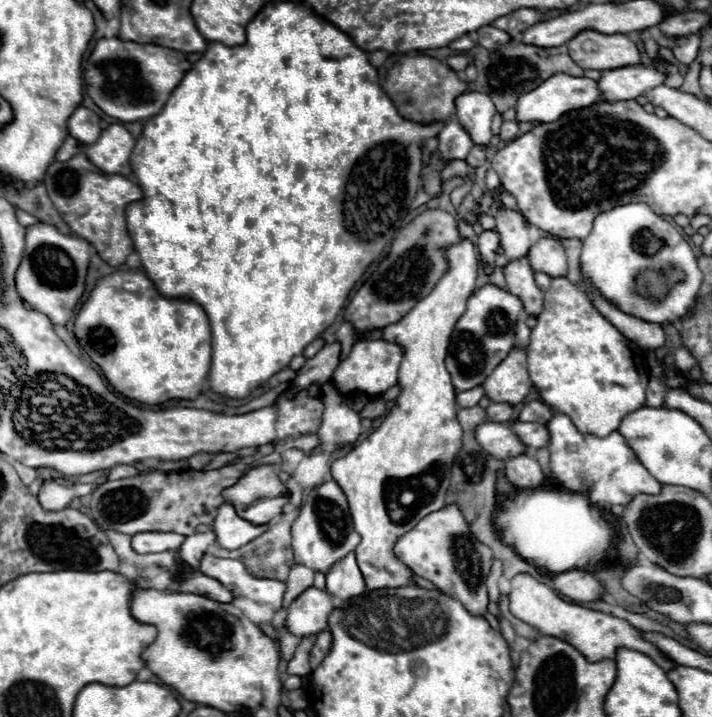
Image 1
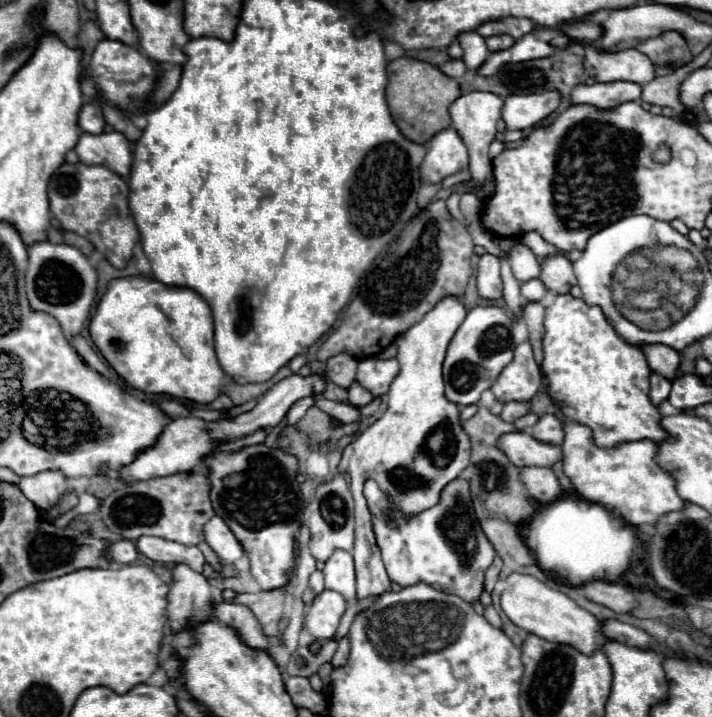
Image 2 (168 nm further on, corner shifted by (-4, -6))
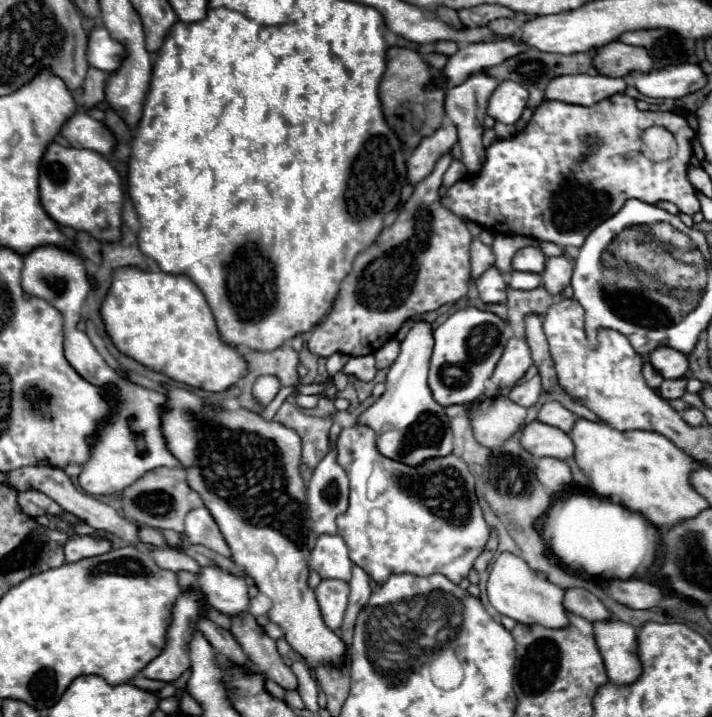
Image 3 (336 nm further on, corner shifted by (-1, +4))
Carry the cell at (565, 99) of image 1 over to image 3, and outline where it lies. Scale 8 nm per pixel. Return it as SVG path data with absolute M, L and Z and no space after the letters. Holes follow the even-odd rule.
M504 80L498 84L496 92L492 92L486 116L492 116L496 122L502 124L516 124L526 104L528 104L528 90L512 80Z

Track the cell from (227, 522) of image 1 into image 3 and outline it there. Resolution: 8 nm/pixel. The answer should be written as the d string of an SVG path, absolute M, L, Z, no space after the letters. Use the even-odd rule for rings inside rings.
M204 506L194 508L192 512L186 514L184 538L190 544L202 544L202 546L206 546L222 556L230 556L230 548L228 548L226 540L222 538L218 524L210 516L208 508L204 508Z

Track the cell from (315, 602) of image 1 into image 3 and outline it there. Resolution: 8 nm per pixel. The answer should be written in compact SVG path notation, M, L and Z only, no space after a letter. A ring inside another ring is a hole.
M322 580L316 588L316 598L322 610L322 618L328 628L338 630L342 626L344 610L348 606L348 582L344 580Z

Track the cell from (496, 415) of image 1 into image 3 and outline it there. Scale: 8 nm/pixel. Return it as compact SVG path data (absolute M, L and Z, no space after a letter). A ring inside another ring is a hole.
M536 374L534 378L530 380L524 380L520 384L516 384L512 390L510 390L510 400L514 400L516 404L524 406L524 408L530 408L538 402L540 398L540 392L542 392L542 384L540 384L540 376Z

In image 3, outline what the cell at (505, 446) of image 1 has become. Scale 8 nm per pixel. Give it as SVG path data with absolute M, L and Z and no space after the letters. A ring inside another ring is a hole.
M538 420L522 428L522 446L538 458L552 456L566 460L574 456L574 444L570 434Z

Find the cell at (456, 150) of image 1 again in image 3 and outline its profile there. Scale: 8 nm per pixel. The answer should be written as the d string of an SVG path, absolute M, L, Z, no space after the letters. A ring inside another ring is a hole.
M452 124L442 126L432 136L424 138L412 150L412 154L406 160L406 164L408 164L408 184L418 184L420 180L424 180L434 170L436 160L444 152L448 152L456 140L458 140L458 136L456 136L456 128Z

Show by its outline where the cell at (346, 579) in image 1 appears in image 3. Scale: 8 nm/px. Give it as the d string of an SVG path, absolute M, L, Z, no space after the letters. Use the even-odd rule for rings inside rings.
M324 534L318 536L316 546L312 550L310 556L310 570L318 572L320 578L338 578L348 582L350 580L350 572L352 572L352 560L348 558L348 546L344 544L344 540L338 534Z

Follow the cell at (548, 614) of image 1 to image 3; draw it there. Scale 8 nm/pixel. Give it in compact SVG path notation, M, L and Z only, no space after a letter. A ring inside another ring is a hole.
M502 552L490 568L490 576L486 582L486 594L492 608L496 608L502 616L514 618L522 624L540 624L546 628L564 628L568 626L566 610L562 604L564 590L544 576L538 576L522 558Z

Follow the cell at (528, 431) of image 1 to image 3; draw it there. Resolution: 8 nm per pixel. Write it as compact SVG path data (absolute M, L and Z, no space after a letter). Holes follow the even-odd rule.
M546 402L542 408L540 408L540 414L538 414L538 420L544 422L544 424L550 424L550 426L556 426L564 432L570 432L572 426L576 424L578 416L572 414L570 410L566 410L560 402Z

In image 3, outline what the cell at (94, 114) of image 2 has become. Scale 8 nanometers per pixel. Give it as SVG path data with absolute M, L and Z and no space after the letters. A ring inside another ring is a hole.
M92 66L88 68L86 82L84 82L84 94L82 94L82 100L84 100L86 108L92 108L92 106L96 106L98 102L104 100L106 78L108 78L108 72L92 68Z

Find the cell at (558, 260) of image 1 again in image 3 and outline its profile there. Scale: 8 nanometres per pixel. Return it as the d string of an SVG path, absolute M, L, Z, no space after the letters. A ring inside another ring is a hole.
M566 256L548 258L546 270L542 272L542 278L544 278L544 286L548 288L548 292L552 296L560 296L562 290L570 284L572 268L574 268L574 262L568 260Z

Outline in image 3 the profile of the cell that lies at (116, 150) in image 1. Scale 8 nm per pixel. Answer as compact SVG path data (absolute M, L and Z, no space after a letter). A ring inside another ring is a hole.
M76 110L64 122L60 134L74 148L88 148L88 150L96 150L100 154L108 154L114 148L114 136L110 134L110 130L102 122L90 118L82 110Z

